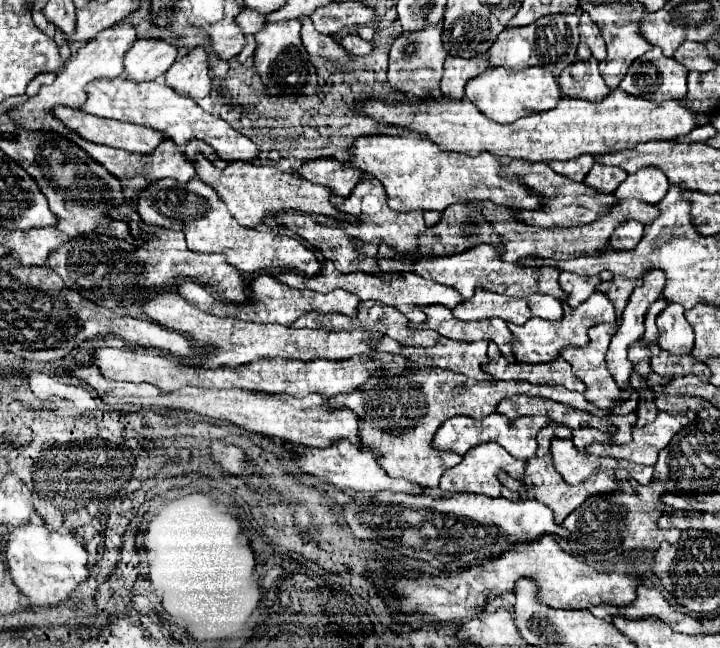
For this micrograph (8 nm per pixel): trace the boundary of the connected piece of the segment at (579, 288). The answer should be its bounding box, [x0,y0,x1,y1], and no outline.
[560,273,600,307]

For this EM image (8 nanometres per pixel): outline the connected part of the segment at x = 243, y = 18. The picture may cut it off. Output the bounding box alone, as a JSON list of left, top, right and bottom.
[236,9,266,35]

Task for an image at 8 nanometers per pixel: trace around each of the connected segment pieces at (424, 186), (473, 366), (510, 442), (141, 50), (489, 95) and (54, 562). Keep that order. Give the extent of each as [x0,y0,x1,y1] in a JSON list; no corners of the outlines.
[[346,135,542,211],[376,335,490,381],[432,413,548,459],[124,37,178,83],[466,67,562,123],[6,525,90,607]]

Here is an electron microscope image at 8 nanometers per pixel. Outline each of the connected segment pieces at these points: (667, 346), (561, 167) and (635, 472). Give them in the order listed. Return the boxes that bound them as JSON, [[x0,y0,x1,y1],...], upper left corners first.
[[658,303,694,355],[548,155,594,181],[628,465,654,485]]

